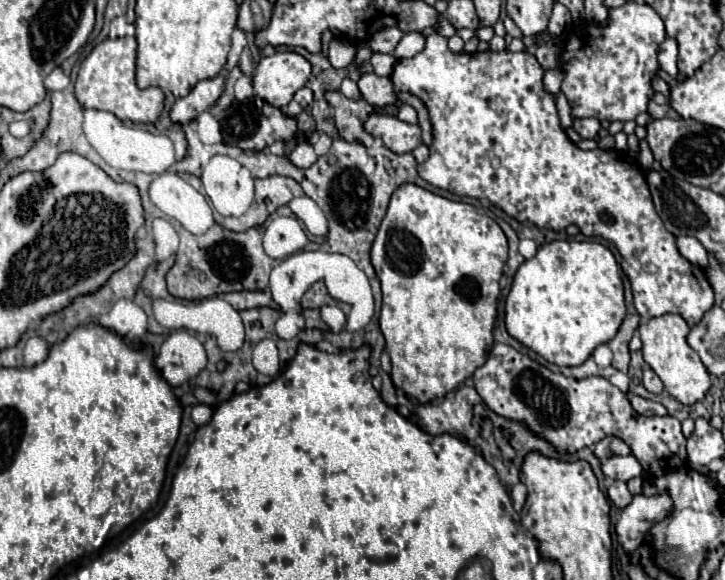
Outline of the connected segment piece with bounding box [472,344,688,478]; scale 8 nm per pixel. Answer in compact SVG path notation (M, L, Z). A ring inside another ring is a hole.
M494 344L494 348L488 352L488 360L474 372L472 380L474 380L476 392L480 394L480 398L484 400L484 404L492 412L496 412L502 418L524 422L524 426L532 434L542 436L560 454L574 454L582 448L592 448L596 442L600 442L606 436L616 436L616 438L622 438L630 446L632 456L638 458L646 476L658 478L662 474L668 474L670 470L686 468L686 464L688 464L686 438L682 436L680 420L676 420L672 416L664 416L664 418L650 416L650 418L646 418L646 416L638 414L630 406L630 400L628 400L626 392L622 392L620 388L610 384L610 380L606 380L602 376L592 376L592 378L584 378L584 380L566 378L564 374L554 374L552 370L538 364L536 360L520 354L512 346Z

